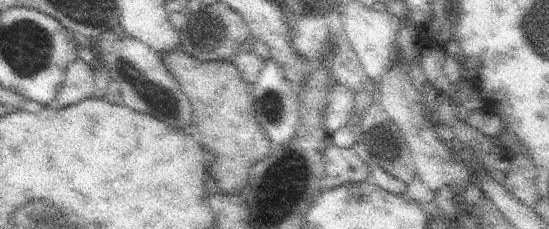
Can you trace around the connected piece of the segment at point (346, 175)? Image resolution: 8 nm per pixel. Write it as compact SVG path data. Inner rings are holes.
M329 141L323 149L323 163L325 163L329 187L341 185L341 183L361 183L361 181L369 183L367 165L349 147L333 145Z

